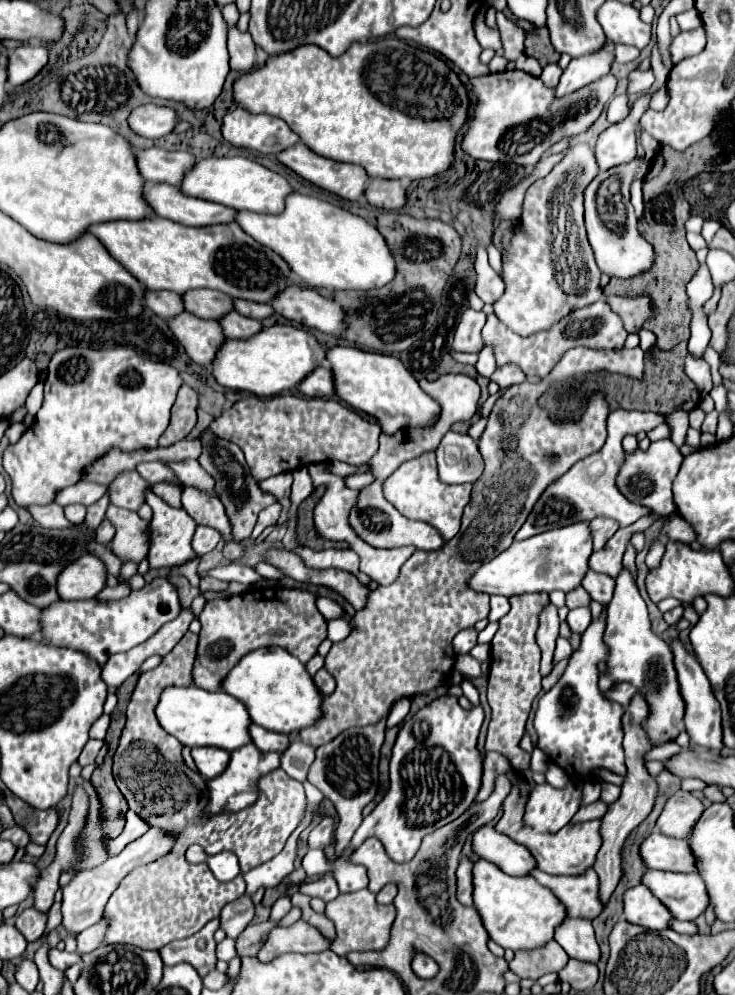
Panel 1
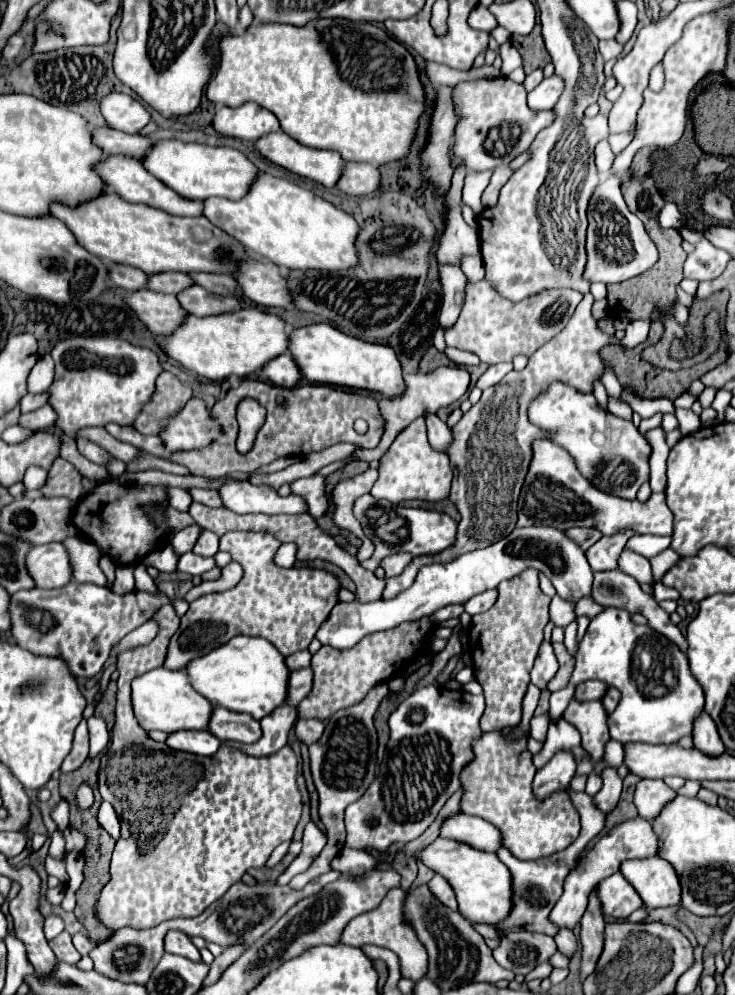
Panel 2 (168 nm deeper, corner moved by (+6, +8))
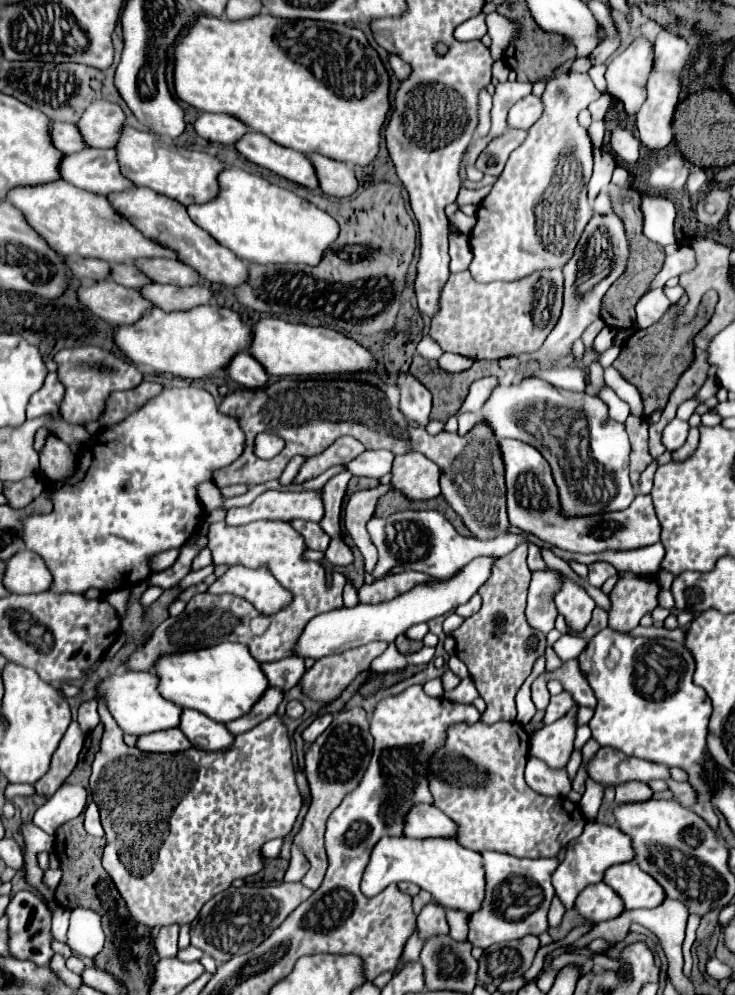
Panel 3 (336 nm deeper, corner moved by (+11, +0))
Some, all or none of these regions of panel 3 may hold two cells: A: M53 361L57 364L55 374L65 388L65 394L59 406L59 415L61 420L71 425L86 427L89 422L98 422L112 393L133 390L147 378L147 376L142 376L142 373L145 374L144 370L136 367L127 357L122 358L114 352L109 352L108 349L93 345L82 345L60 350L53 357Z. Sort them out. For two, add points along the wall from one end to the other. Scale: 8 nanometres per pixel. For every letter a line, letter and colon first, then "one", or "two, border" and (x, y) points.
A: one

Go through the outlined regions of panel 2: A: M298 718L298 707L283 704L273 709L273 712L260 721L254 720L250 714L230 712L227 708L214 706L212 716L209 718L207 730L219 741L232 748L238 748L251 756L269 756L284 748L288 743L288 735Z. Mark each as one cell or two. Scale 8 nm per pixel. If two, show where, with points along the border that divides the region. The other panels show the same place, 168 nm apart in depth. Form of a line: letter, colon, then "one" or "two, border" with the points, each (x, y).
A: two, border (260, 721), (261, 732), (259, 739), (252, 743), (238, 743), (230, 740), (226, 743)

